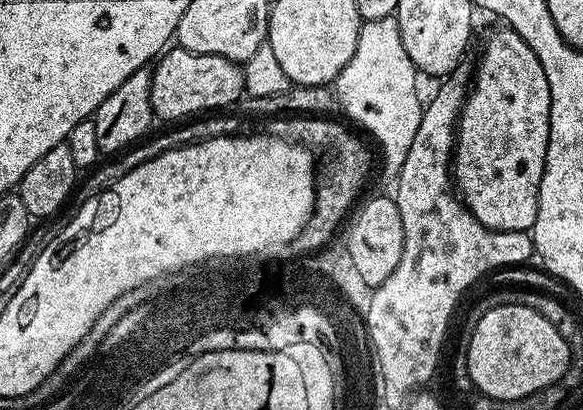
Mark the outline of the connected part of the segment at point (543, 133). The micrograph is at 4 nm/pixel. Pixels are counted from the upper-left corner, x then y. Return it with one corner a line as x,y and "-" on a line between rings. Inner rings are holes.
508,26
499,29
499,32
487,38
482,48
478,72
476,68
466,105
462,107
462,114
458,118
452,179
462,203
485,228
494,228
497,232
530,232
536,222
540,182
546,169
550,137
550,91
548,78
544,78
544,66
540,58
532,54
528,42
524,42
524,38
520,38
520,34

